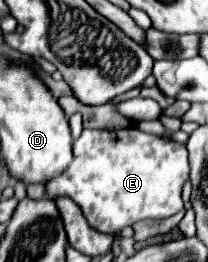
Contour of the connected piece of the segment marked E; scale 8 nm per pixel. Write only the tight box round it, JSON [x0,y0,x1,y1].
[47,128,189,234]

